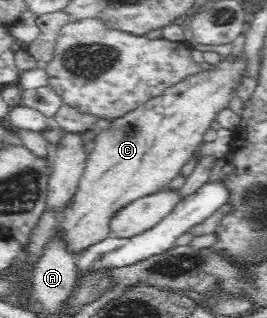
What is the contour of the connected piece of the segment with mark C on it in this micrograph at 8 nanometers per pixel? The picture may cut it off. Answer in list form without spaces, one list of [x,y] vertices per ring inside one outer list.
[[[244,54],[220,55],[220,60],[212,63],[208,70],[186,75],[124,116],[112,119],[107,129],[95,131],[76,195],[64,213],[44,212],[31,235],[29,254],[23,260],[25,266],[21,271],[30,270],[42,254],[42,247],[58,230],[65,234],[68,249],[76,254],[110,236],[108,222],[116,210],[138,198],[165,190],[203,143],[204,132],[212,126],[220,110],[235,102],[233,95],[248,76],[248,68],[250,64]]]

